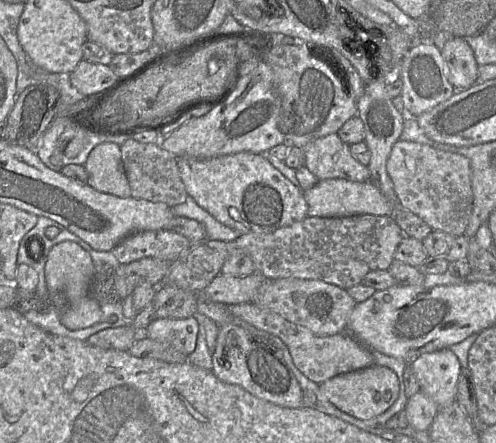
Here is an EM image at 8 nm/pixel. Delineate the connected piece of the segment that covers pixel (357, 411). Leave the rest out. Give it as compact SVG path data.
M373 365L362 370L337 375L319 384L322 394L341 411L359 419L370 419L386 411L398 398L399 380L385 366Z

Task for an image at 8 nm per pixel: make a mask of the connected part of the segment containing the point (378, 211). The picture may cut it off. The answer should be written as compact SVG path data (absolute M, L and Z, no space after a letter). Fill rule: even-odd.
M338 178L319 180L312 188L303 191L303 195L310 217L349 217L362 214L394 217L394 206L371 180L365 182Z

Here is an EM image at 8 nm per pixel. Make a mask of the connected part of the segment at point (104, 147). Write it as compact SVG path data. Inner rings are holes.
M112 142L97 145L84 166L88 173L87 184L95 190L119 198L131 196L119 145Z

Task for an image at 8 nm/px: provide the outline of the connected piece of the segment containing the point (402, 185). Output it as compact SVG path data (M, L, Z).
M398 140L391 149L386 169L401 208L416 214L432 230L455 237L464 235L473 209L471 165L468 158L426 144Z

